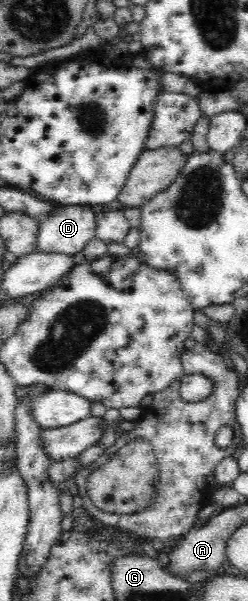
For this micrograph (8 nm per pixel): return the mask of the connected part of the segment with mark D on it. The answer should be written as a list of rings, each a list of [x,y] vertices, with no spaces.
[[[62,206],[36,221],[34,253],[73,256],[95,238],[96,214],[91,206]]]

